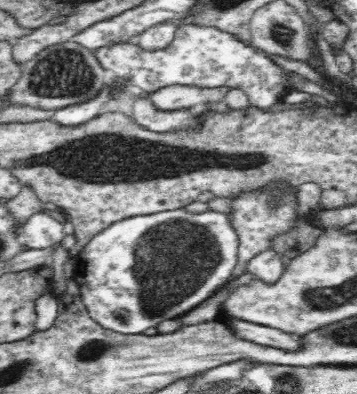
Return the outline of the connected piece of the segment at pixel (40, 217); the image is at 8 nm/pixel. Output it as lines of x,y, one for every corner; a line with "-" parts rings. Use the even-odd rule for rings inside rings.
41,211
34,213
22,223
20,235
27,249
45,249
60,243
65,237
65,231
63,231
63,222

